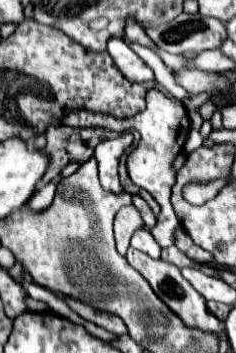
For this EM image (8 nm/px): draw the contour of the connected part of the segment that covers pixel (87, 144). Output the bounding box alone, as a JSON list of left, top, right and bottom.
[42,126,114,184]

